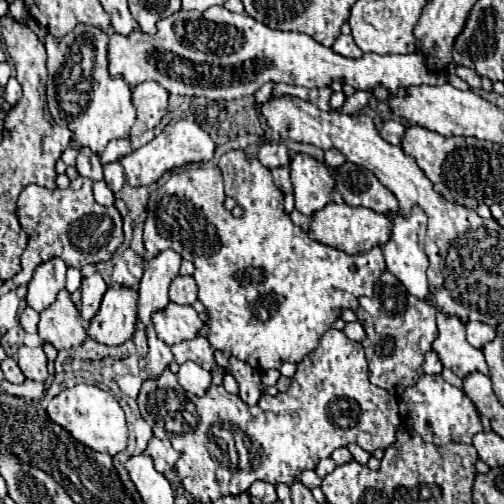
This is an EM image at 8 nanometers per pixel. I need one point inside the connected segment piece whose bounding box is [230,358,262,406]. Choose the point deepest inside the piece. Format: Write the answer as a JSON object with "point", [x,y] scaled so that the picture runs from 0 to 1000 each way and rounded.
{"point":[494,754]}

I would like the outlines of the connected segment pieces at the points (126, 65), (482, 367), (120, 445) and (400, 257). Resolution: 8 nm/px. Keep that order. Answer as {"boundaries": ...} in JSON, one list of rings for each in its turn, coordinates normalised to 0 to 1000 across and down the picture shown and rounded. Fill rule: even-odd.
{"boundaries":[[[[421,12],[417,20],[405,20],[405,24],[357,20],[353,28],[313,44],[313,67],[306,71],[294,71],[286,63],[266,63],[242,75],[238,67],[218,63],[218,147],[242,151],[258,171],[282,167],[290,159],[306,159],[321,167],[337,187],[405,190],[413,198],[464,198],[480,190],[500,190],[528,163],[563,163],[563,167],[587,167],[587,171],[607,171],[607,175],[639,175],[671,159],[679,167],[687,163],[702,171],[706,179],[734,179],[746,167],[758,167],[774,183],[786,183],[786,187],[802,187],[810,171],[825,171],[825,167],[885,163],[885,155],[861,155],[861,147],[845,147],[845,139],[837,139],[837,111],[829,103],[770,107],[770,111],[734,103],[734,107],[722,107],[714,119],[679,115],[675,107],[663,107],[659,95],[631,87],[607,67],[540,60],[528,48],[508,44],[500,32],[452,24],[444,12]]],[[[869,619],[869,671],[861,675],[857,694],[873,706],[877,722],[913,750],[925,750],[940,738],[972,746],[960,698],[929,683],[925,647],[909,639],[909,631],[885,631]]],[[[151,762],[143,770],[123,774],[115,786],[87,798],[87,813],[107,841],[123,845],[151,877],[159,877],[171,889],[183,889],[190,897],[206,897],[218,905],[250,889],[254,849],[246,833],[246,813],[238,810],[234,794],[218,778],[198,774],[187,762]]],[[[817,417],[813,433],[798,433],[794,425],[782,429],[782,460],[766,488],[758,492],[762,512],[766,512],[766,532],[806,567],[806,575],[833,591],[845,595],[849,587],[849,556],[845,556],[845,536],[849,536],[849,512],[841,504],[841,472],[845,472],[845,425],[837,417]]]]}

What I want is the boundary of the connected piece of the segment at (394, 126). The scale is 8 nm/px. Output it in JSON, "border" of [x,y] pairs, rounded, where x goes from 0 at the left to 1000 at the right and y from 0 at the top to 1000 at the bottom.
{"border":[[[770,238],[770,242],[762,242],[762,250],[754,254],[754,270],[758,270],[766,282],[774,282],[774,286],[794,286],[794,274],[798,274],[802,258],[806,258],[802,246],[794,246],[794,242],[786,242],[786,238]]]}

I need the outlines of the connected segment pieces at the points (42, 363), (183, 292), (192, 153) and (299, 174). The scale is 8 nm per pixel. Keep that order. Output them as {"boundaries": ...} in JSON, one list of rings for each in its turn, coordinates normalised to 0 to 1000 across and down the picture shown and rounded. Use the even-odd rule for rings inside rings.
{"boundaries":[[[[40,687],[32,714],[36,714],[36,726],[40,726],[44,742],[56,754],[87,758],[95,750],[95,738],[91,738],[91,702],[79,690]]],[[[381,548],[345,552],[337,563],[337,599],[345,603],[385,603],[389,599],[389,560]]],[[[353,238],[349,246],[333,246],[302,282],[286,286],[274,298],[262,298],[254,310],[238,313],[238,325],[246,329],[250,357],[262,369],[282,369],[282,365],[306,365],[325,341],[377,325],[377,321],[413,321],[425,313],[429,286],[417,274],[413,262],[405,262],[389,242],[381,238]]],[[[587,306],[575,321],[575,349],[591,421],[619,429],[651,405],[655,381],[663,373],[663,353],[643,325],[607,306]]]]}

